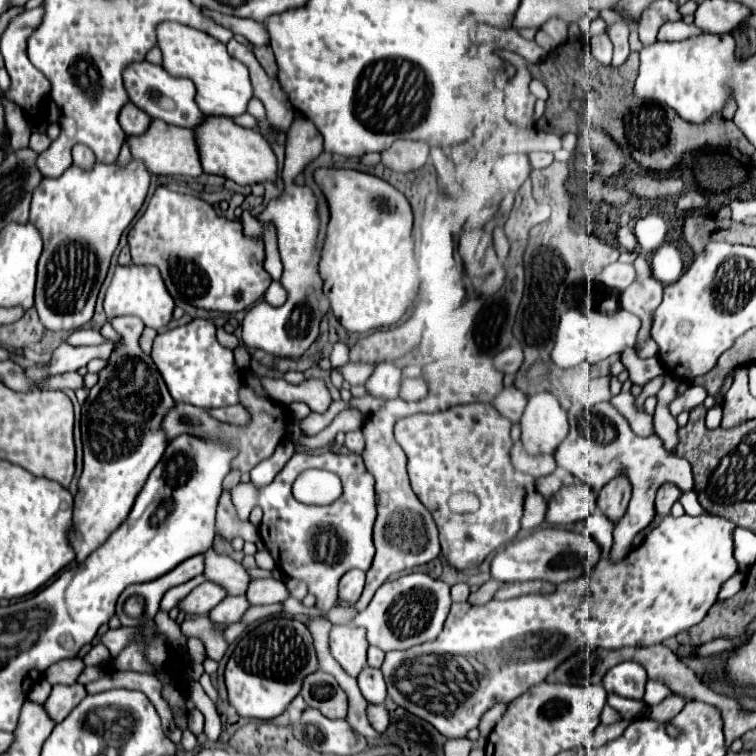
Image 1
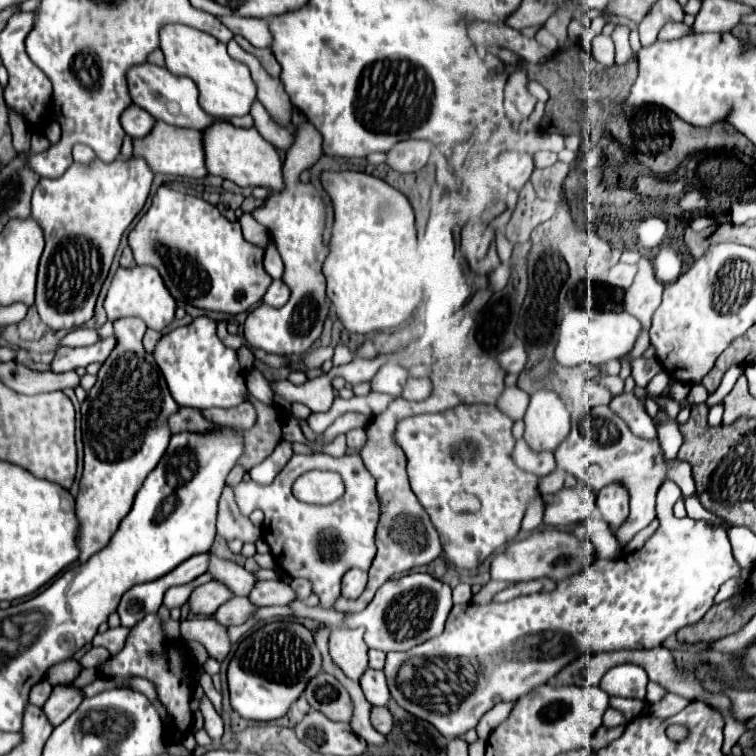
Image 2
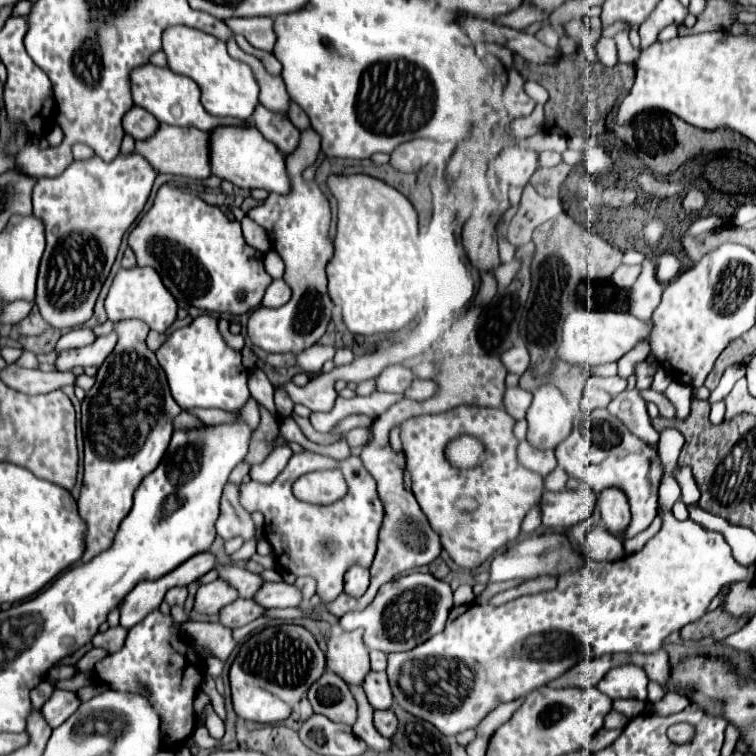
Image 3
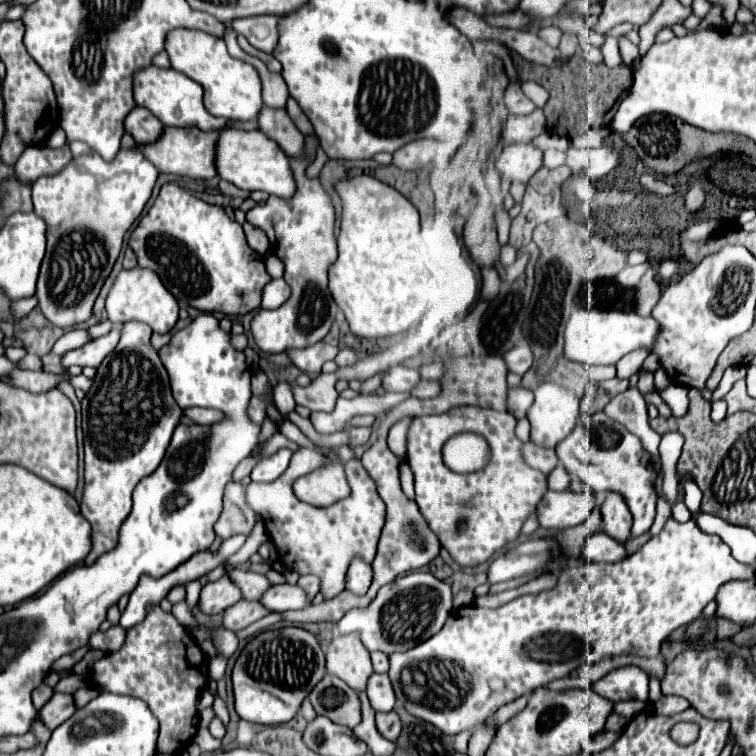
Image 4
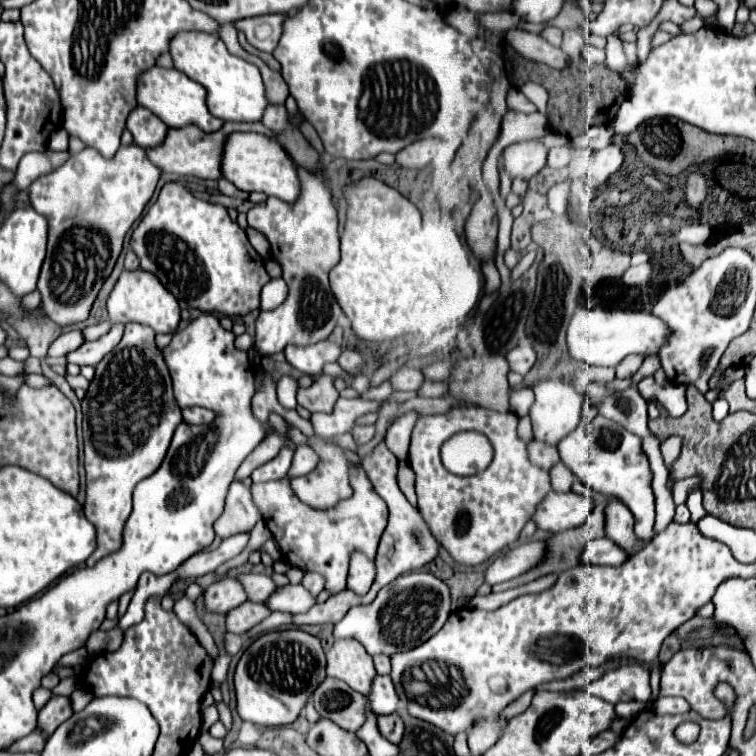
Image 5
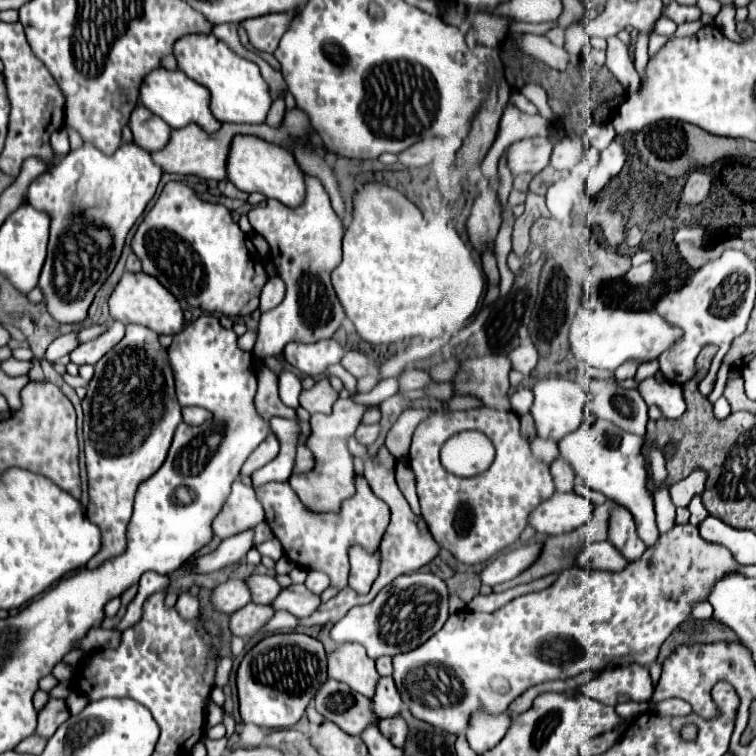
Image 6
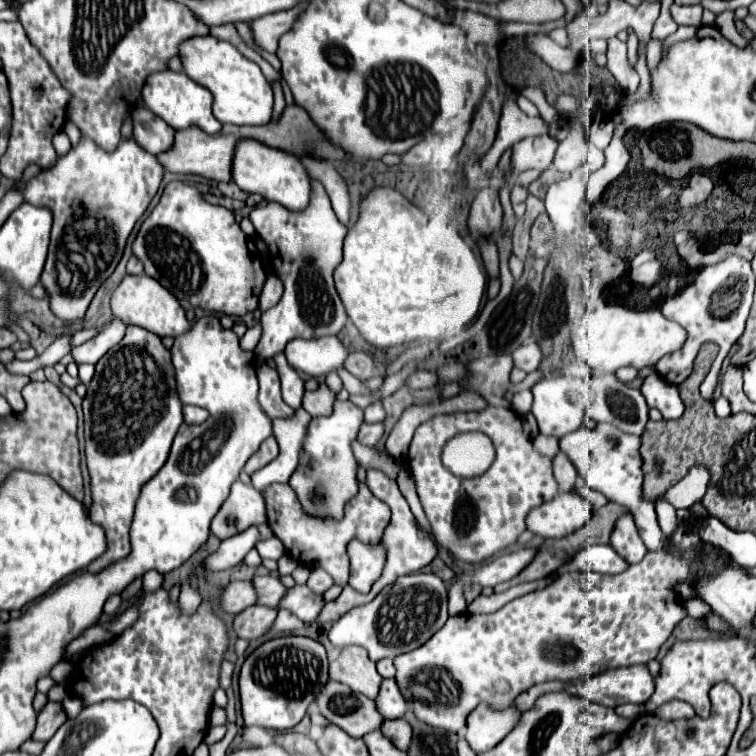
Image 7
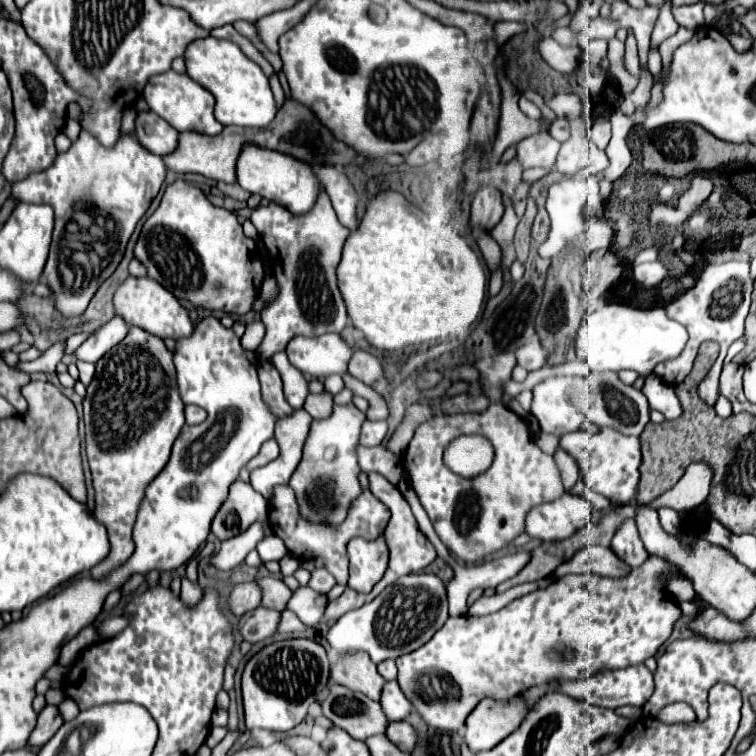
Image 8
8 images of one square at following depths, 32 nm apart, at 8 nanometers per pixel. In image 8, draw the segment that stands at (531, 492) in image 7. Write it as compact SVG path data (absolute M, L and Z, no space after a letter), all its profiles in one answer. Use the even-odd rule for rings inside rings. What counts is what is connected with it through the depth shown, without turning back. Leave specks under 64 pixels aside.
M490 404L480 414L440 414L420 424L404 454L404 472L438 538L464 562L480 562L488 554L508 546L516 536L520 536L520 530L524 530L524 518L530 508L552 502L564 494L554 458L534 444L524 420L502 404ZM462 434L482 434L494 446L494 462L480 476L456 476L442 462L444 448Z

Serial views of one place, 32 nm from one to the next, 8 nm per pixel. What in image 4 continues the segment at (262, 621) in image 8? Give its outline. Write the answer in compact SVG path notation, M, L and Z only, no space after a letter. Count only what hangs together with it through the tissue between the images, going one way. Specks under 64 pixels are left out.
M240 600L240 604L234 604L232 608L228 608L228 612L222 612L222 624L224 624L224 628L236 632L236 630L242 630L248 624L260 620L266 614L268 614L268 610L260 602Z

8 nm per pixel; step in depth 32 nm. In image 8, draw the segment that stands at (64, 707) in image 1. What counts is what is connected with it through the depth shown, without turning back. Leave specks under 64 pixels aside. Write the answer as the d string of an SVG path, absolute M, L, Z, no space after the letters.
M46 706L40 714L38 714L38 724L34 728L34 732L30 734L30 744L34 746L44 746L52 736L54 732L64 724L64 718L58 710L58 706Z

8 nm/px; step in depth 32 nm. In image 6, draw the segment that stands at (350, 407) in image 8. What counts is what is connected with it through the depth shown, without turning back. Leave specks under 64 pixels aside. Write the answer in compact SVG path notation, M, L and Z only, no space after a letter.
M338 398L332 414L314 414L310 418L312 434L308 436L306 446L314 452L316 466L314 466L314 470L310 470L306 474L296 474L296 476L290 476L290 480L288 480L292 490L298 494L298 498L304 502L306 508L310 508L314 512L338 512L342 500L350 498L356 492L354 464L352 464L352 454L346 448L346 438L350 434L354 434L356 426L360 424L362 414L368 408L370 406L358 404L352 398L348 398L348 400Z

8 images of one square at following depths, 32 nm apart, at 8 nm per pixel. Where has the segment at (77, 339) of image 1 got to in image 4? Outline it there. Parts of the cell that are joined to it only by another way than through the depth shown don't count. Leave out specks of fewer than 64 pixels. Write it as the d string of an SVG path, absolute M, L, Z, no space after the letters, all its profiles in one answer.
M74 328L74 330L66 332L62 338L58 338L58 342L54 344L52 352L54 352L56 356L62 356L64 352L74 350L74 348L80 348L80 346L84 346L84 344L88 344L88 342L90 342L88 330L84 330L84 328Z

